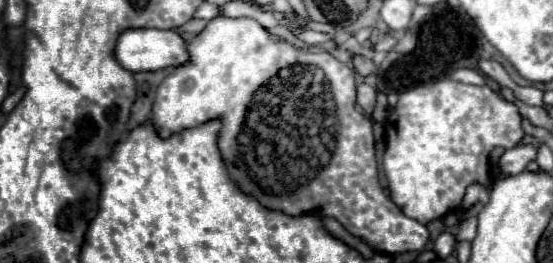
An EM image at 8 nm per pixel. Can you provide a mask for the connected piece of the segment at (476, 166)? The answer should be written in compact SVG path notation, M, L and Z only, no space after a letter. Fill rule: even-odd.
M442 79L430 85L418 85L410 91L400 93L396 107L390 107L386 119L386 151L384 151L384 171L388 177L390 199L404 211L404 215L430 223L444 217L444 213L458 209L466 187L474 181L488 181L488 155L494 147L512 149L524 137L522 117L518 107L510 101L500 99L488 85L466 85L452 79Z

